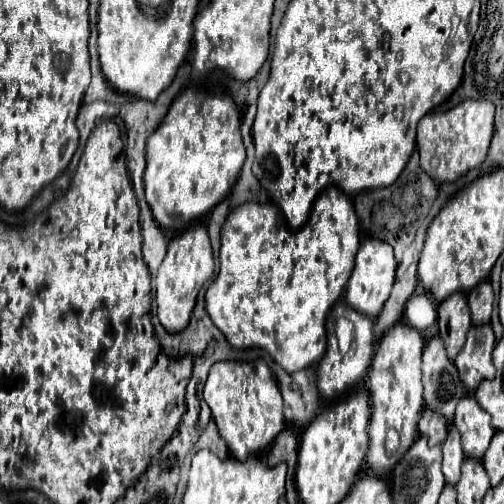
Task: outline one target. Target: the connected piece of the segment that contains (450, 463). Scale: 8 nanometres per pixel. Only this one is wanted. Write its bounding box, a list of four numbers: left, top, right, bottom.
[443,425,463,485]

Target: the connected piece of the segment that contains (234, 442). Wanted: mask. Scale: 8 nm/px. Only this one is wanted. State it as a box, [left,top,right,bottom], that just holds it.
[203,359,285,461]

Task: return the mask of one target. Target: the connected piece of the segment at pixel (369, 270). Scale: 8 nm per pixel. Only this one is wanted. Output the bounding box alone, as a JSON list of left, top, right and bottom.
[345,237,397,319]

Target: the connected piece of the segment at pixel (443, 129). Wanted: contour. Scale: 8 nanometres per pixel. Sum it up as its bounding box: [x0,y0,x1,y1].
[417,99,495,183]

